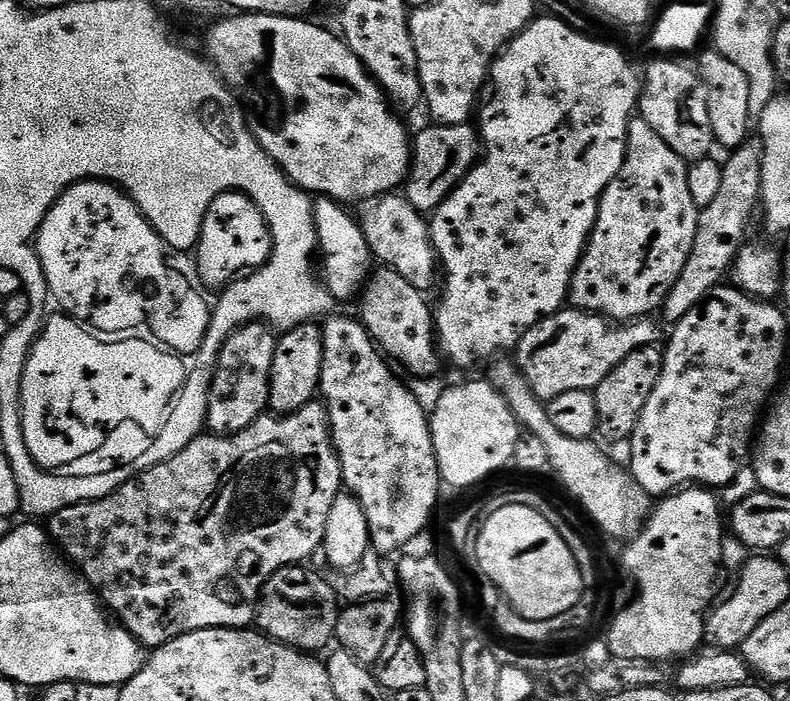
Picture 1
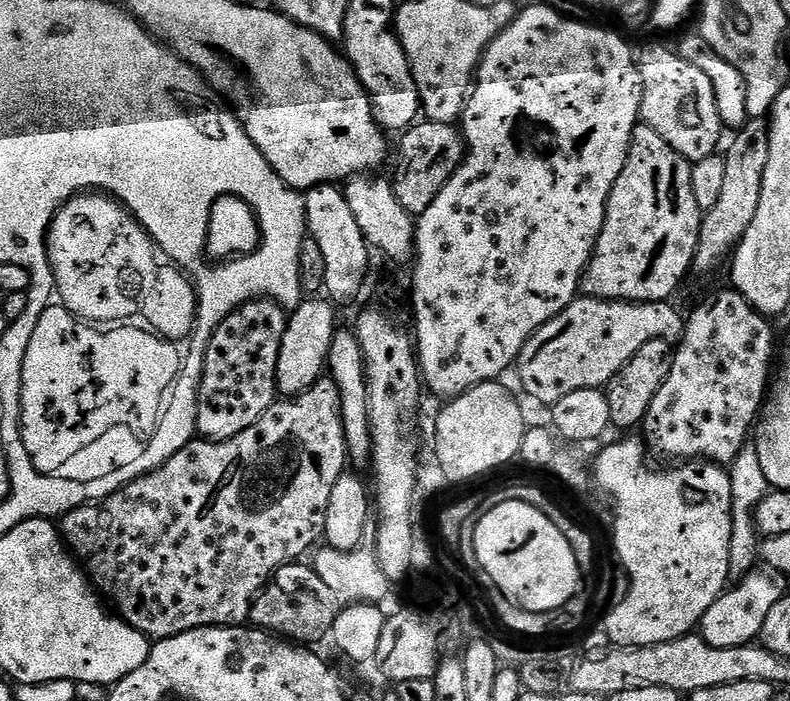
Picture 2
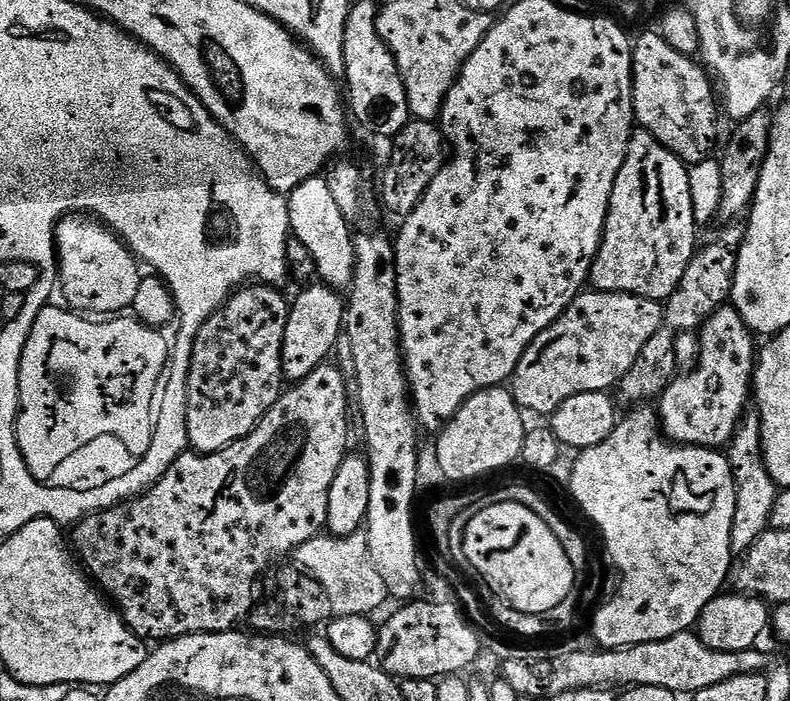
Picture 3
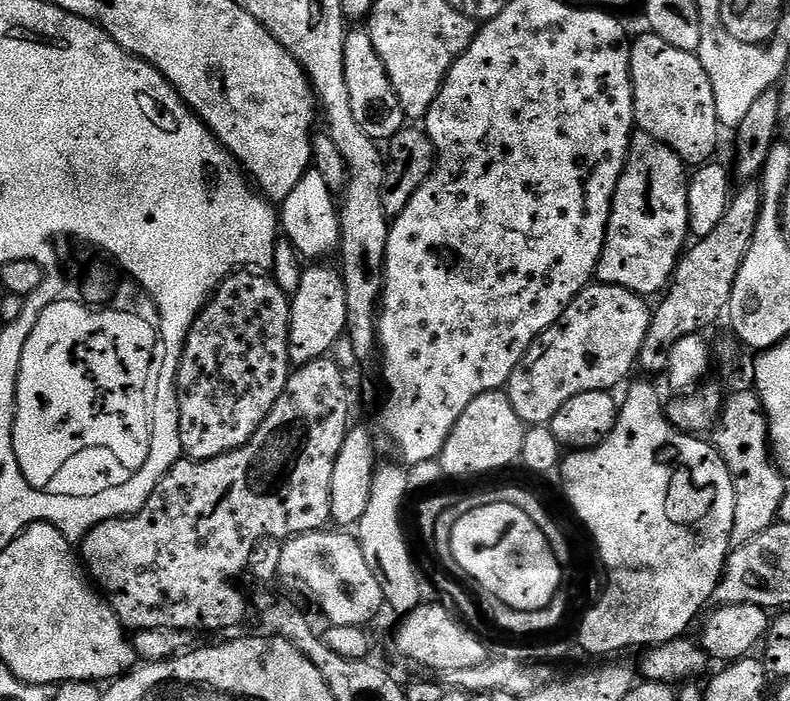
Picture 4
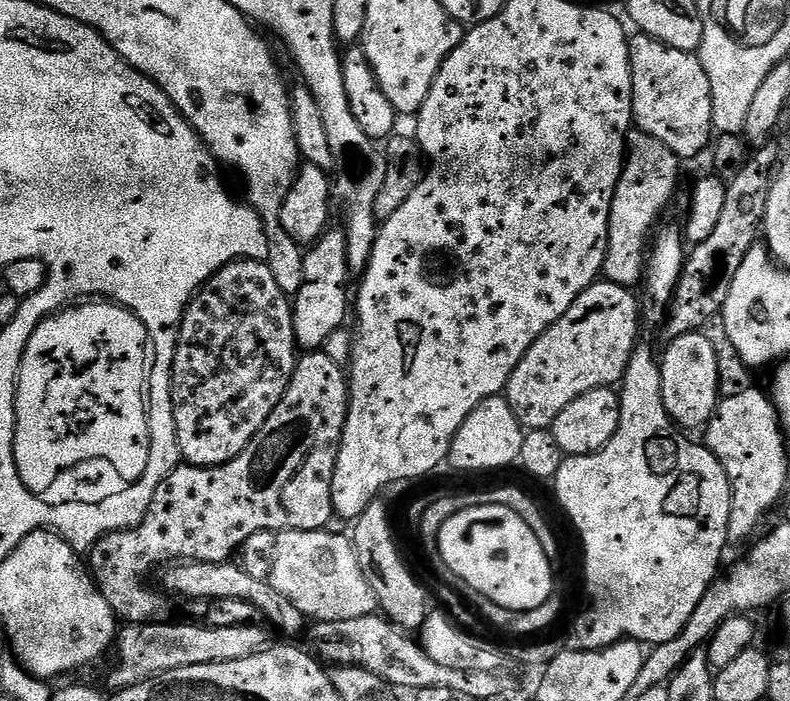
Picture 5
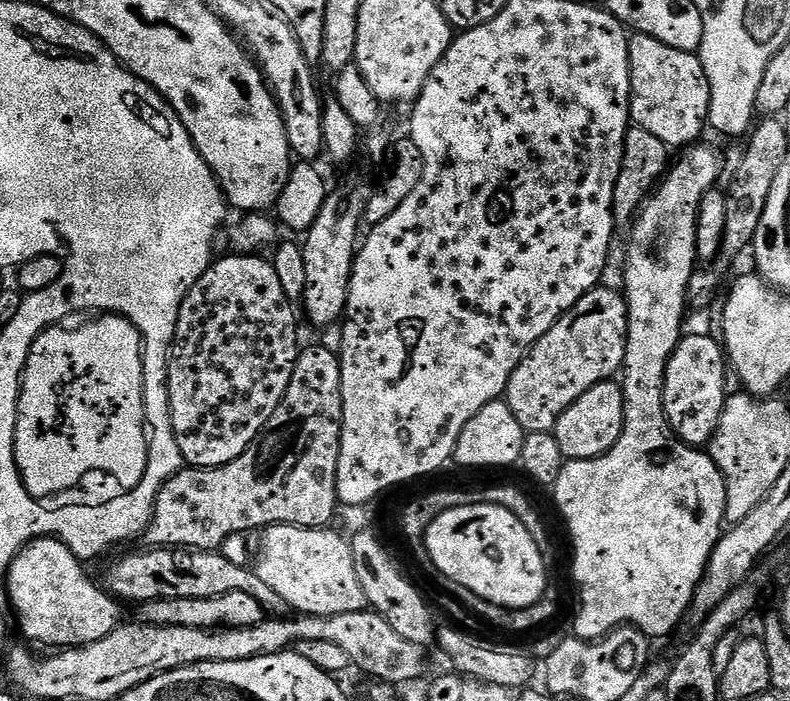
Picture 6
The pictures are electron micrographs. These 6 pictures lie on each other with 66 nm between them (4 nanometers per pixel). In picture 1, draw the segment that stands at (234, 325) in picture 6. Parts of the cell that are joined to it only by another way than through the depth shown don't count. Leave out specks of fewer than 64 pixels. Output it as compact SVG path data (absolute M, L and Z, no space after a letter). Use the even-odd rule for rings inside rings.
M267 323L244 324L224 339L216 356L216 369L212 372L212 385L208 391L207 427L216 434L241 432L268 408L268 383L274 362L278 336Z

